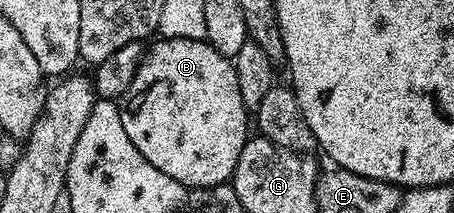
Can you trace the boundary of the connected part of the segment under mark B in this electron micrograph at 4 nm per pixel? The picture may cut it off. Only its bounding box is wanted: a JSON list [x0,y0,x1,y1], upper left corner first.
[119,38,249,190]

